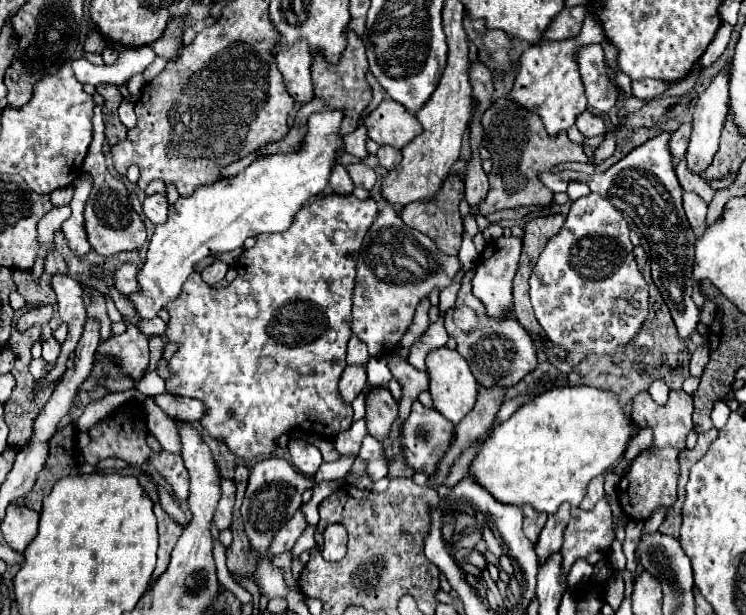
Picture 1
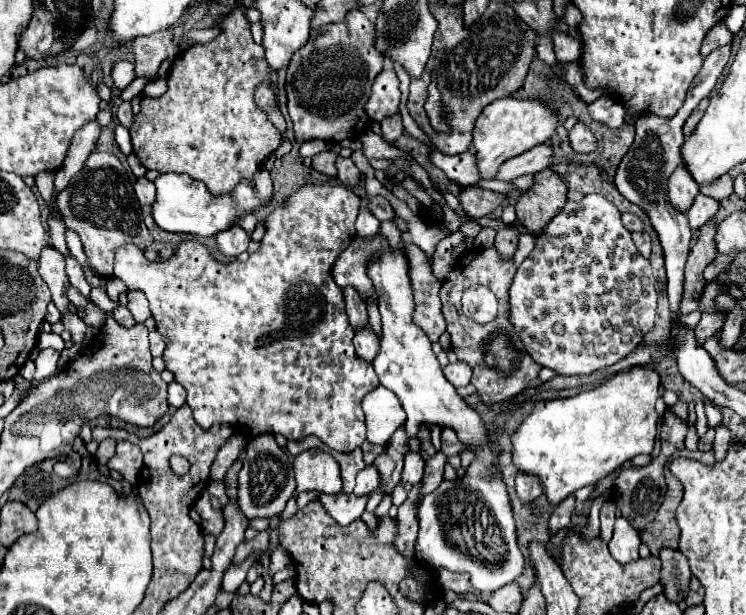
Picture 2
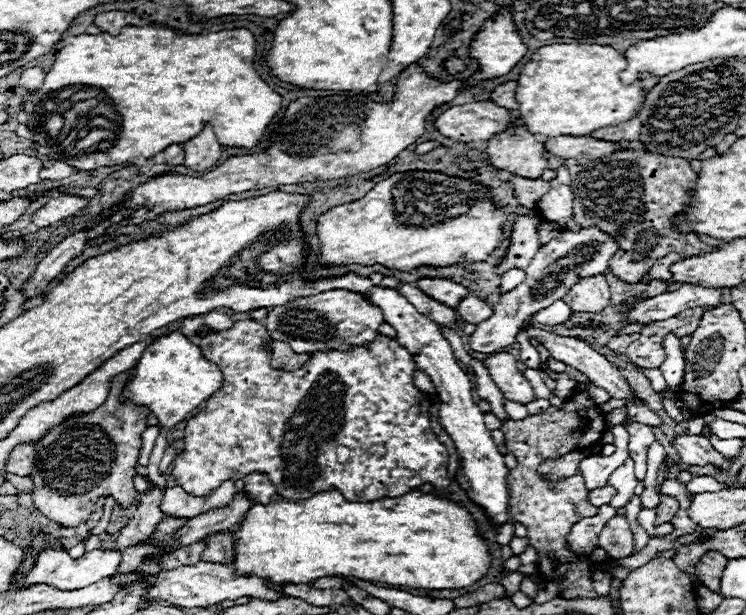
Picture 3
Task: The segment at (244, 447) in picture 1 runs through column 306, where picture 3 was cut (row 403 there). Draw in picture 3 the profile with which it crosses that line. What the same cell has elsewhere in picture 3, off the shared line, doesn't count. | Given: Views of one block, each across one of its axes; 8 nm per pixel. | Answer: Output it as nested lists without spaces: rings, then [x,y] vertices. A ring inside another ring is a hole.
[[[240,320],[234,322],[232,328],[214,334],[214,336],[206,336],[206,338],[194,338],[194,342],[200,346],[200,352],[206,360],[210,360],[212,364],[218,366],[218,370],[224,376],[224,384],[220,386],[218,392],[214,392],[206,402],[204,408],[194,414],[188,424],[186,424],[186,436],[184,436],[184,450],[178,454],[178,458],[174,460],[174,478],[176,482],[182,486],[182,490],[190,496],[208,496],[212,494],[212,490],[216,490],[222,482],[226,480],[240,480],[244,476],[248,476],[250,472],[266,472],[268,478],[272,478],[272,484],[276,484],[276,492],[288,500],[298,500],[298,498],[310,498],[316,492],[324,492],[324,490],[340,490],[344,492],[346,500],[354,500],[354,502],[368,502],[368,500],[376,500],[380,496],[402,496],[422,484],[432,484],[434,488],[442,490],[450,484],[448,478],[448,450],[444,444],[440,444],[430,428],[430,407],[432,402],[430,396],[426,396],[424,392],[420,392],[414,386],[414,372],[418,370],[414,356],[398,344],[398,340],[388,338],[384,334],[378,334],[372,342],[368,342],[366,346],[354,346],[346,352],[338,352],[338,350],[326,350],[326,352],[314,352],[310,354],[310,360],[306,362],[306,366],[302,366],[300,370],[294,372],[280,372],[274,370],[270,366],[270,354],[264,350],[264,344],[270,340],[270,334],[266,330],[264,324],[254,322],[254,320]]]

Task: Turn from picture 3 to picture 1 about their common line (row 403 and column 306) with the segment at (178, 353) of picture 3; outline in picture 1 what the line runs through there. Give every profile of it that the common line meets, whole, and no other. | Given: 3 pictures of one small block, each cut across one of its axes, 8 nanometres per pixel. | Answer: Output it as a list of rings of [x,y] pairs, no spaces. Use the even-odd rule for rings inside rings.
[[[342,110],[312,114],[300,150],[260,156],[238,176],[200,186],[190,198],[178,198],[178,202],[170,206],[168,220],[158,224],[152,234],[144,266],[136,276],[140,290],[128,294],[138,318],[156,318],[170,300],[178,298],[182,284],[192,272],[196,272],[196,264],[204,256],[232,252],[242,248],[244,240],[250,236],[256,238],[260,234],[284,232],[290,228],[298,210],[328,184],[336,166],[336,154],[344,150],[340,134],[342,118]]]

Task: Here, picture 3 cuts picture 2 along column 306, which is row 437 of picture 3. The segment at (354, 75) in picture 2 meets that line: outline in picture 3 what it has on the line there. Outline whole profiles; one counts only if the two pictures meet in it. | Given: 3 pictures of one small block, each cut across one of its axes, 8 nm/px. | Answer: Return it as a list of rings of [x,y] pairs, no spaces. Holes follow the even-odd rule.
[[[130,372],[114,376],[102,406],[66,418],[34,444],[36,460],[28,476],[34,482],[30,496],[34,506],[60,526],[70,528],[86,522],[100,496],[114,496],[122,506],[132,504],[136,498],[132,476],[136,474],[134,466],[138,464],[140,434],[146,430],[146,416],[150,416],[150,410],[146,406],[118,402],[128,378]]]

